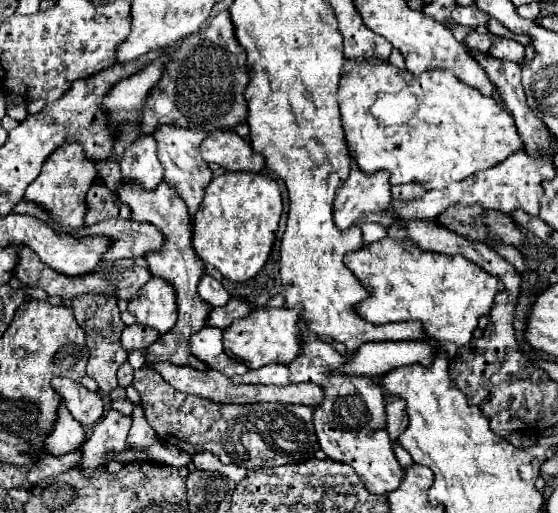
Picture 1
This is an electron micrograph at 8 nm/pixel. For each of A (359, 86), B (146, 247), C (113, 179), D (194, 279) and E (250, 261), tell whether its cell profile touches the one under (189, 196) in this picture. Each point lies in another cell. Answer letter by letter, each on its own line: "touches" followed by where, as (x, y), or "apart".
A: apart
B: apart
C: apart
D: touches (179, 197)
E: touches (202, 198)

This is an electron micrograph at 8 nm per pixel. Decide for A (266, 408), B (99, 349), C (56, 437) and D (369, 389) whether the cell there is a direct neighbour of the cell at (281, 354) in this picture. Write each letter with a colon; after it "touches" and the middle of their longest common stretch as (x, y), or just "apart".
A: apart
B: apart
C: apart
D: touches (302, 345)

